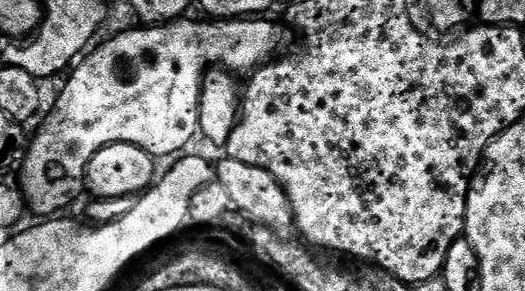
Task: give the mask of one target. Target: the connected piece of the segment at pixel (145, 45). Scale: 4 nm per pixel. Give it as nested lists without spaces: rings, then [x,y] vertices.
[[[181,17],[171,23],[163,25],[140,25],[137,31],[124,31],[121,35],[116,35],[113,39],[105,41],[101,47],[93,46],[71,68],[72,76],[68,79],[68,84],[60,91],[60,96],[56,99],[56,108],[49,113],[48,116],[43,116],[44,124],[40,127],[40,132],[37,135],[31,136],[28,144],[28,152],[24,158],[24,166],[19,168],[18,176],[20,175],[19,186],[22,188],[22,194],[25,204],[29,208],[32,207],[40,214],[40,217],[52,217],[63,207],[68,207],[72,203],[72,198],[85,186],[84,178],[86,177],[86,169],[90,165],[90,157],[94,157],[94,153],[98,153],[98,149],[102,149],[111,143],[129,143],[130,145],[138,145],[138,149],[146,149],[146,153],[150,153],[154,157],[160,155],[172,155],[183,152],[188,142],[192,138],[197,138],[200,130],[200,89],[204,86],[204,76],[209,69],[220,68],[229,73],[237,73],[236,71],[245,71],[251,73],[257,67],[269,62],[277,54],[276,50],[280,47],[280,31],[274,24],[268,20],[268,17],[245,17],[242,19],[217,19],[215,21],[204,21],[208,23],[199,23],[193,17]]]

